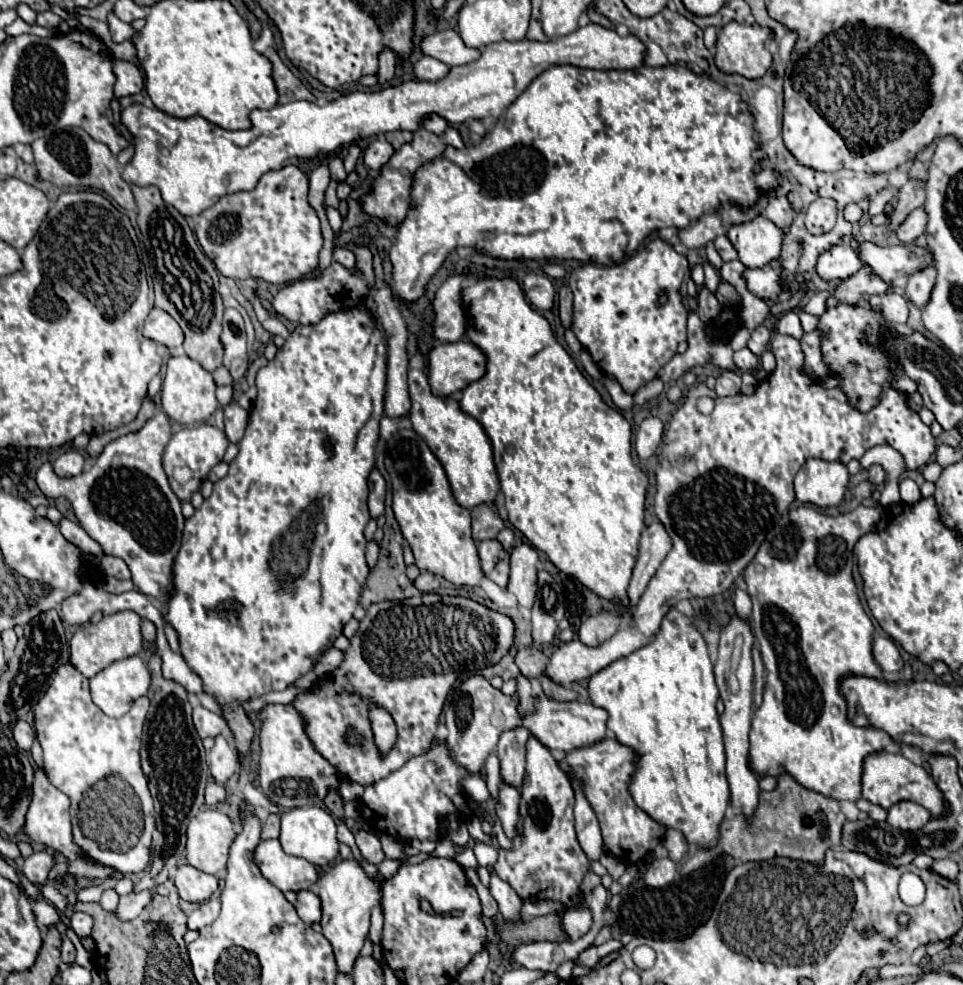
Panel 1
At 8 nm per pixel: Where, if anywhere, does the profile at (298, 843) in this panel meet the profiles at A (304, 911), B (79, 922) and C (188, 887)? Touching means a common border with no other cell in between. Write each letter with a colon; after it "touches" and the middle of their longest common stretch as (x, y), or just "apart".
A: apart
B: apart
C: apart

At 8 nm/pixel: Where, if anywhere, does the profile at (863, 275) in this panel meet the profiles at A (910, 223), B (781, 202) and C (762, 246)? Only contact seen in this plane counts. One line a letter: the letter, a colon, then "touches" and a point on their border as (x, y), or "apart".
A: apart
B: apart
C: apart

